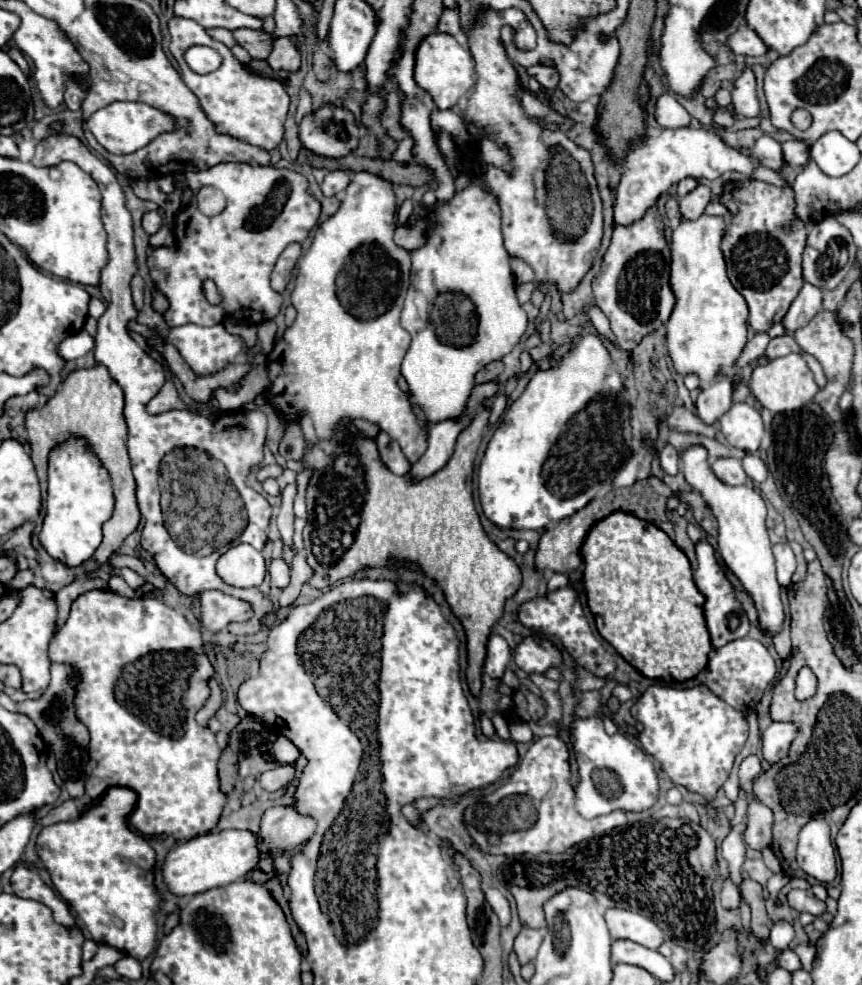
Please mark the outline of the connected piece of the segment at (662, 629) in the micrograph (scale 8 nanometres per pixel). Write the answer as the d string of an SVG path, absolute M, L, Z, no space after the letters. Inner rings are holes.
M613 512L597 522L581 548L585 560L583 582L587 604L595 616L599 634L643 676L665 682L685 682L705 672L711 652L711 636L703 616L705 596L693 582L693 572L687 556L673 540L655 524L645 522L627 512Z

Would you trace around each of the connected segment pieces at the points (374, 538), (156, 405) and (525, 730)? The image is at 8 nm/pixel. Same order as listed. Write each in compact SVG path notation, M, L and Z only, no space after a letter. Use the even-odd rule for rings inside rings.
M481 408L459 434L449 462L433 476L417 482L409 476L395 476L383 464L377 442L363 436L353 420L337 424L333 438L327 442L329 450L335 452L331 460L307 460L307 442L297 422L285 428L279 442L283 458L297 460L297 450L301 450L301 460L313 470L305 496L311 526L305 552L307 564L315 572L309 584L323 590L363 566L383 566L389 558L417 562L443 586L453 614L465 626L469 648L467 682L473 694L481 690L481 670L491 628L503 616L505 600L521 586L519 566L489 540L473 502L473 462L489 412L489 408Z
M167 380L165 386L161 388L161 392L147 404L149 414L163 414L163 412L169 412L169 410L185 409L188 409L188 406L179 398L171 380Z
M525 722L509 723L511 740L514 742L529 742L533 738L531 728Z

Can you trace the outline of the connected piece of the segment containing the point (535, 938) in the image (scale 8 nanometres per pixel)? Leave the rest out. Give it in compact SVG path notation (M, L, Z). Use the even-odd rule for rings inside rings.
M523 928L519 932L519 936L515 938L515 954L517 954L517 960L519 960L521 966L533 962L541 942L543 942L543 934L539 930Z

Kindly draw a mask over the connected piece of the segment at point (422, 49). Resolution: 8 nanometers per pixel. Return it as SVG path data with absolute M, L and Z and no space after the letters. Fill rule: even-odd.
M441 32L429 34L421 42L415 58L417 58L417 62L415 62L415 80L423 90L427 90L431 94L431 98L437 104L439 110L453 108L463 96L469 94L469 90L475 84L475 80L473 80L473 74L475 74L473 56L451 34L441 34Z

